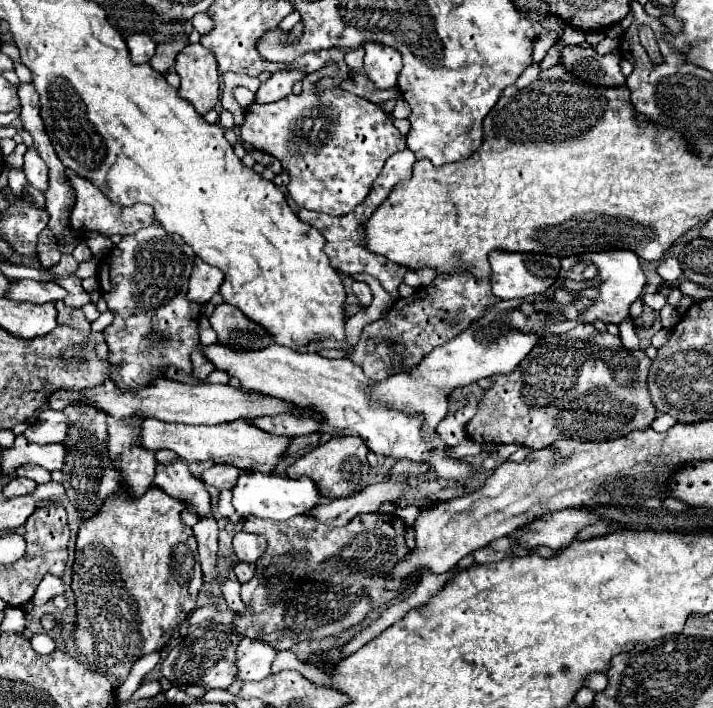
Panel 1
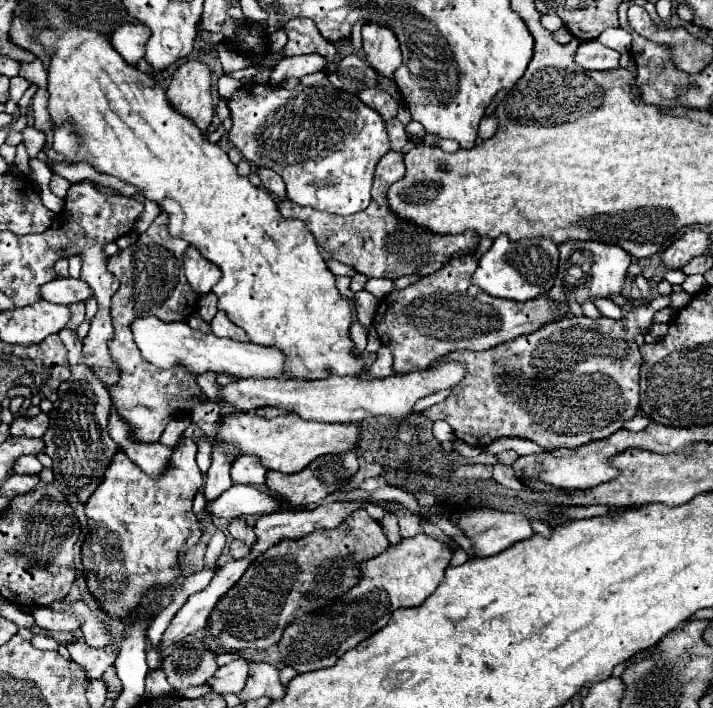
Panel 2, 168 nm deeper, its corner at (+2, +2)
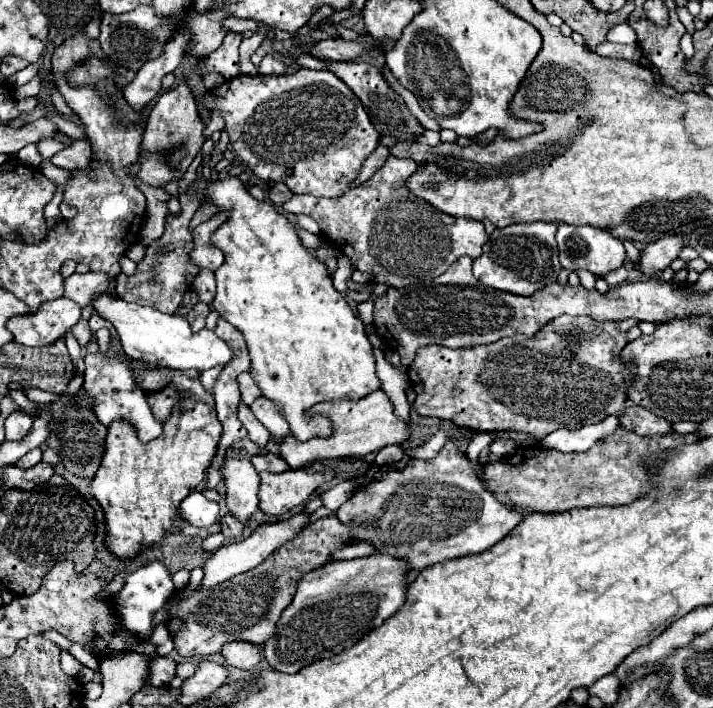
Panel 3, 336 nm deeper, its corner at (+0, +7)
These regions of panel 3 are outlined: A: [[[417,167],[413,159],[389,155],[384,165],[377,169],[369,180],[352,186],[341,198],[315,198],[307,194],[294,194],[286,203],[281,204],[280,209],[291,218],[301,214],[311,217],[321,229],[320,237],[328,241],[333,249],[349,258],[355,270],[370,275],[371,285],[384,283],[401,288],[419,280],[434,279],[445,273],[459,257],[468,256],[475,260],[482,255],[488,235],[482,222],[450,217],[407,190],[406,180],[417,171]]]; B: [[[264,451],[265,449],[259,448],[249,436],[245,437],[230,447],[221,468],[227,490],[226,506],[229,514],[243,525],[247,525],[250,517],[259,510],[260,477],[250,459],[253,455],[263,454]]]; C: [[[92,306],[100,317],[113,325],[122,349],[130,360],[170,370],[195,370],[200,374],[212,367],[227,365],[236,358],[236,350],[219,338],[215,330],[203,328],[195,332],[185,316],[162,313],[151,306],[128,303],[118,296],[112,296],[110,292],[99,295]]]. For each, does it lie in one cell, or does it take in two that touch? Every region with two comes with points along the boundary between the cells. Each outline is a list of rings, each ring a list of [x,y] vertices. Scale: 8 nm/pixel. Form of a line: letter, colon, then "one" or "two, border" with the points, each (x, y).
A: one
B: one
C: one

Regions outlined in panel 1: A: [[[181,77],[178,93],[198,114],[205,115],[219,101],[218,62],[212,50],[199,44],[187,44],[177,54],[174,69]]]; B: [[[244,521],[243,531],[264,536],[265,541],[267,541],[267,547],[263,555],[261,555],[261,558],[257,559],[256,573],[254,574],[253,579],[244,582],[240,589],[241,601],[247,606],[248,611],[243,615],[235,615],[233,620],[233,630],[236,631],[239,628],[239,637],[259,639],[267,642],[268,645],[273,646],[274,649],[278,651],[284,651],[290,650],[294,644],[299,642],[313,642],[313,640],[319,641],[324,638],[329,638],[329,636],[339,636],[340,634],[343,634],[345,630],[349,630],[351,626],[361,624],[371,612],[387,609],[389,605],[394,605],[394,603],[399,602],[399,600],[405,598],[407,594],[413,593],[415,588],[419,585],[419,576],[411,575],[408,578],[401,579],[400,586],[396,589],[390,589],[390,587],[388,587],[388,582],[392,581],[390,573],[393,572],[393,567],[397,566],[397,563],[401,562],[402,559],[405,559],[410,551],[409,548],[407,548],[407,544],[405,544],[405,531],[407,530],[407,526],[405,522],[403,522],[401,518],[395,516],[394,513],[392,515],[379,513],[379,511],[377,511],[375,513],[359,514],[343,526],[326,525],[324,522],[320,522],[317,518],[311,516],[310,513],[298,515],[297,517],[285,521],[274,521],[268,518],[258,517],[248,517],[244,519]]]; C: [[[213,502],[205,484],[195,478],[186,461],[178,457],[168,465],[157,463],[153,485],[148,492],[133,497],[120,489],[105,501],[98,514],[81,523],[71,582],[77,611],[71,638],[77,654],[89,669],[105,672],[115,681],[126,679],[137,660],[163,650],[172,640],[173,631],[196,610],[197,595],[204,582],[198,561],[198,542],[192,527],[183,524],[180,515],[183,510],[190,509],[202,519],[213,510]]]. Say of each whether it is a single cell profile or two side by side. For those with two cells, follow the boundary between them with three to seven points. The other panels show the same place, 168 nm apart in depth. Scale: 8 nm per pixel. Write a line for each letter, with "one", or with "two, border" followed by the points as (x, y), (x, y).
A: one
B: one
C: two, border (153, 485), (157, 485), (166, 493), (179, 499), (186, 508)

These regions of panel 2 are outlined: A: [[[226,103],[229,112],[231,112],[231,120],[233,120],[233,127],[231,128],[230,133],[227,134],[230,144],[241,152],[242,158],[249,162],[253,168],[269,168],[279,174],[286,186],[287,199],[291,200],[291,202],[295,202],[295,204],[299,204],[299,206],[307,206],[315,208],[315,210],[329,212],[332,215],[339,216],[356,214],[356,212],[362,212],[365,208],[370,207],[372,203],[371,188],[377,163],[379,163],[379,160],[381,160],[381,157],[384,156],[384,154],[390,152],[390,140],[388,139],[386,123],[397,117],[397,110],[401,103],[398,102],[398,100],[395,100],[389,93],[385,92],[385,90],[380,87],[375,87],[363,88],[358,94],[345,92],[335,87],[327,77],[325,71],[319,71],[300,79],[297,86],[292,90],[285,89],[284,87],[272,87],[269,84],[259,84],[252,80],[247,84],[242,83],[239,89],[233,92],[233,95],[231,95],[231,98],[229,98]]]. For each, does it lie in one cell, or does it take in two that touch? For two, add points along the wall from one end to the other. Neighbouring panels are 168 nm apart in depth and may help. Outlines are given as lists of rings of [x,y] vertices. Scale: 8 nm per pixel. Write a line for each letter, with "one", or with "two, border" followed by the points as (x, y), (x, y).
A: two, border (356, 94), (371, 107), (386, 122)

